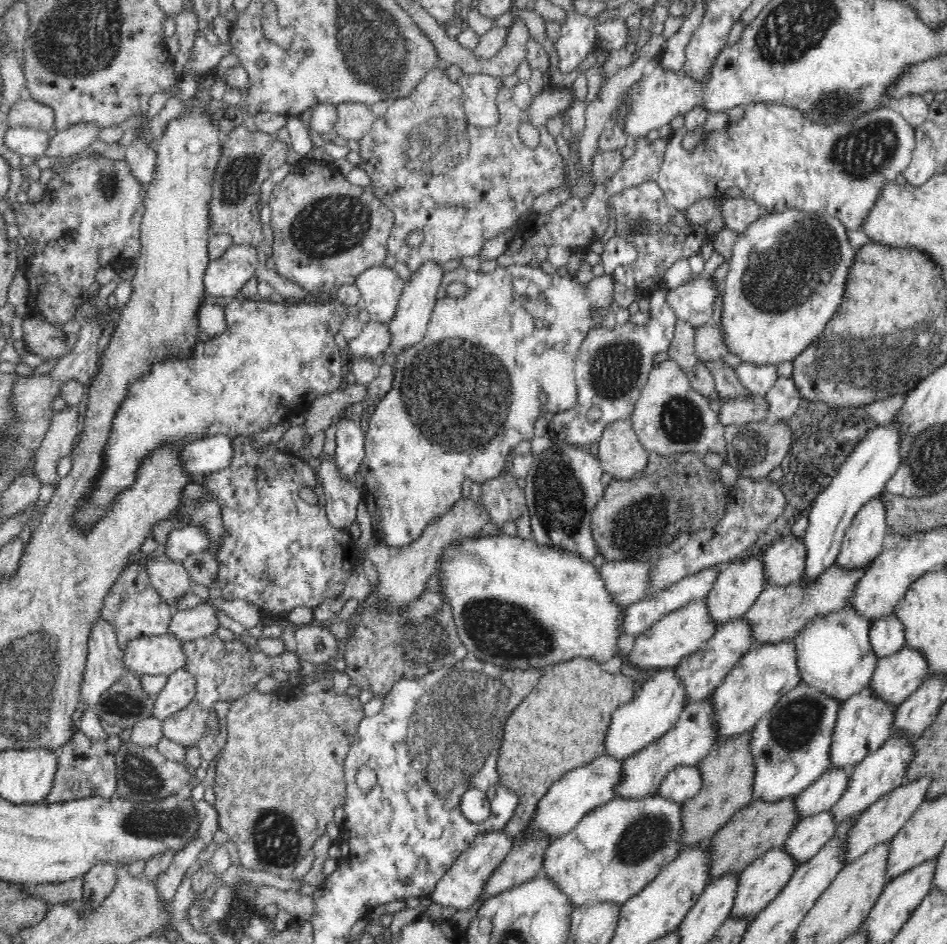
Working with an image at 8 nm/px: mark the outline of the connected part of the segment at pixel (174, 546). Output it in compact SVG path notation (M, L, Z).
M191 522L184 528L174 528L164 541L166 545L164 557L178 563L182 563L190 554L208 551L211 546L205 530L192 526Z

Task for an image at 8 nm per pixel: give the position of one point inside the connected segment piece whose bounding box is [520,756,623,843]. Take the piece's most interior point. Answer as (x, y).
(568, 801)

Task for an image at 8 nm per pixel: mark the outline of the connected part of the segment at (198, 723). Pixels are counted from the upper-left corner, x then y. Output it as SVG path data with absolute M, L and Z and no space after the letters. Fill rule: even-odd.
M217 634L197 638L193 641L181 641L186 660L183 669L196 681L194 700L181 711L171 714L161 721L163 736L184 747L196 746L205 733L209 712L216 702L240 699L253 691L261 678L267 676L268 660L257 646L234 641L222 641Z

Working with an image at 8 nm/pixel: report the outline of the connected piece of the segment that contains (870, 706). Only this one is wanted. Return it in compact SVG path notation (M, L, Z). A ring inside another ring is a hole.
M865 687L858 694L841 702L833 733L831 734L830 758L828 770L851 769L866 758L867 754L882 748L891 737L891 726L894 722L895 705L880 701Z

